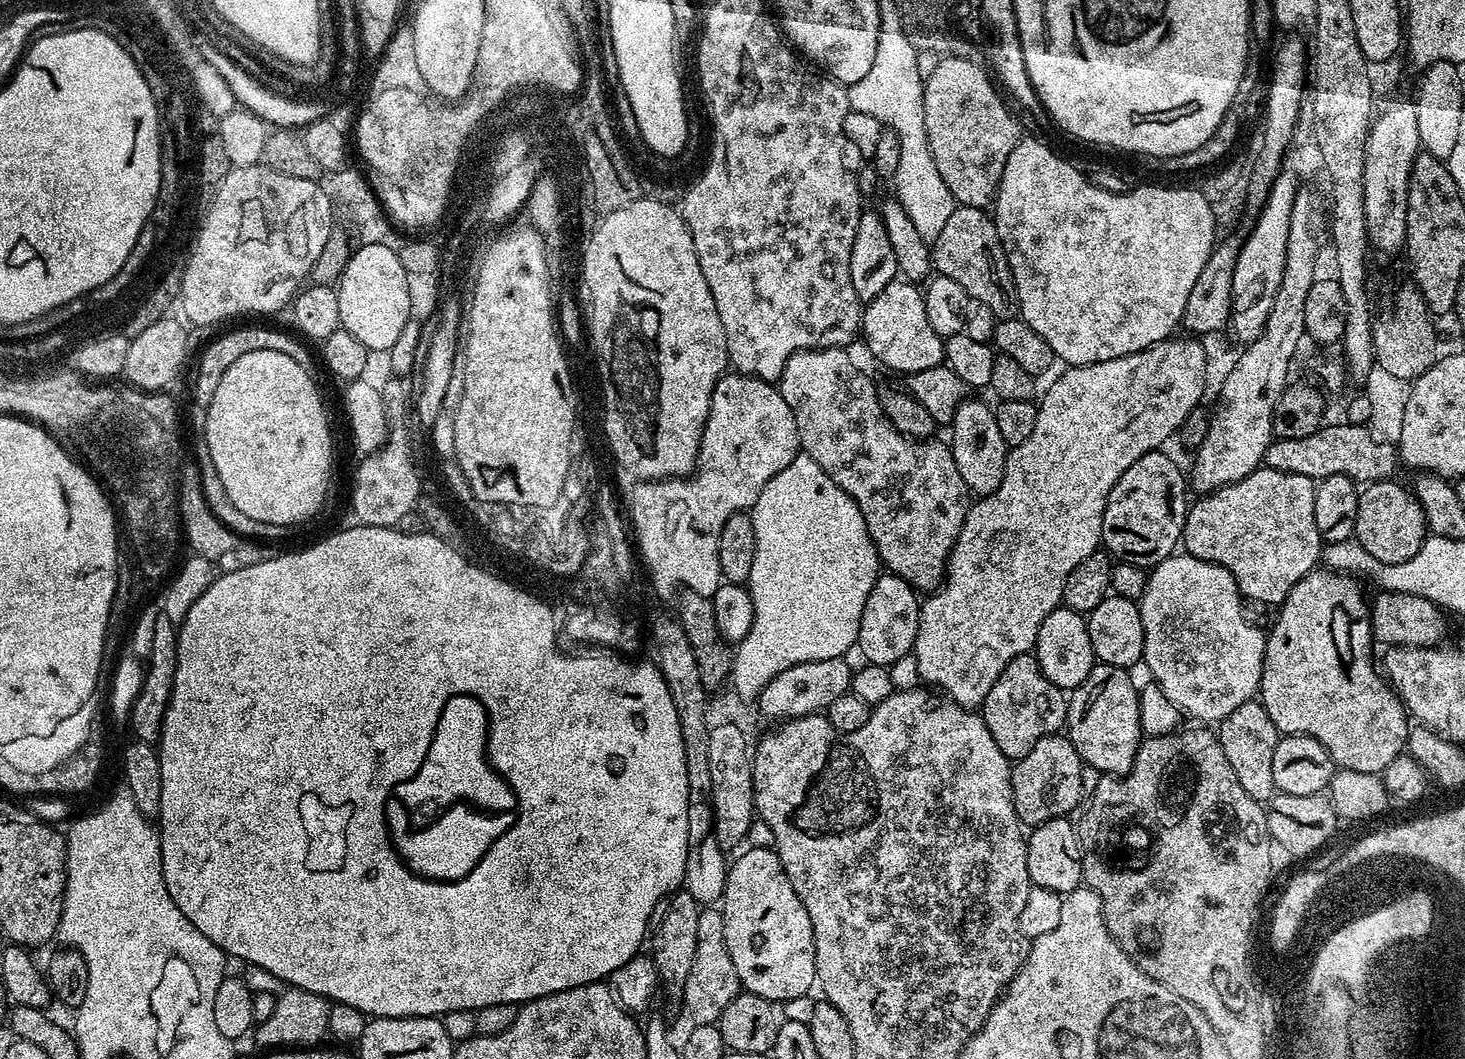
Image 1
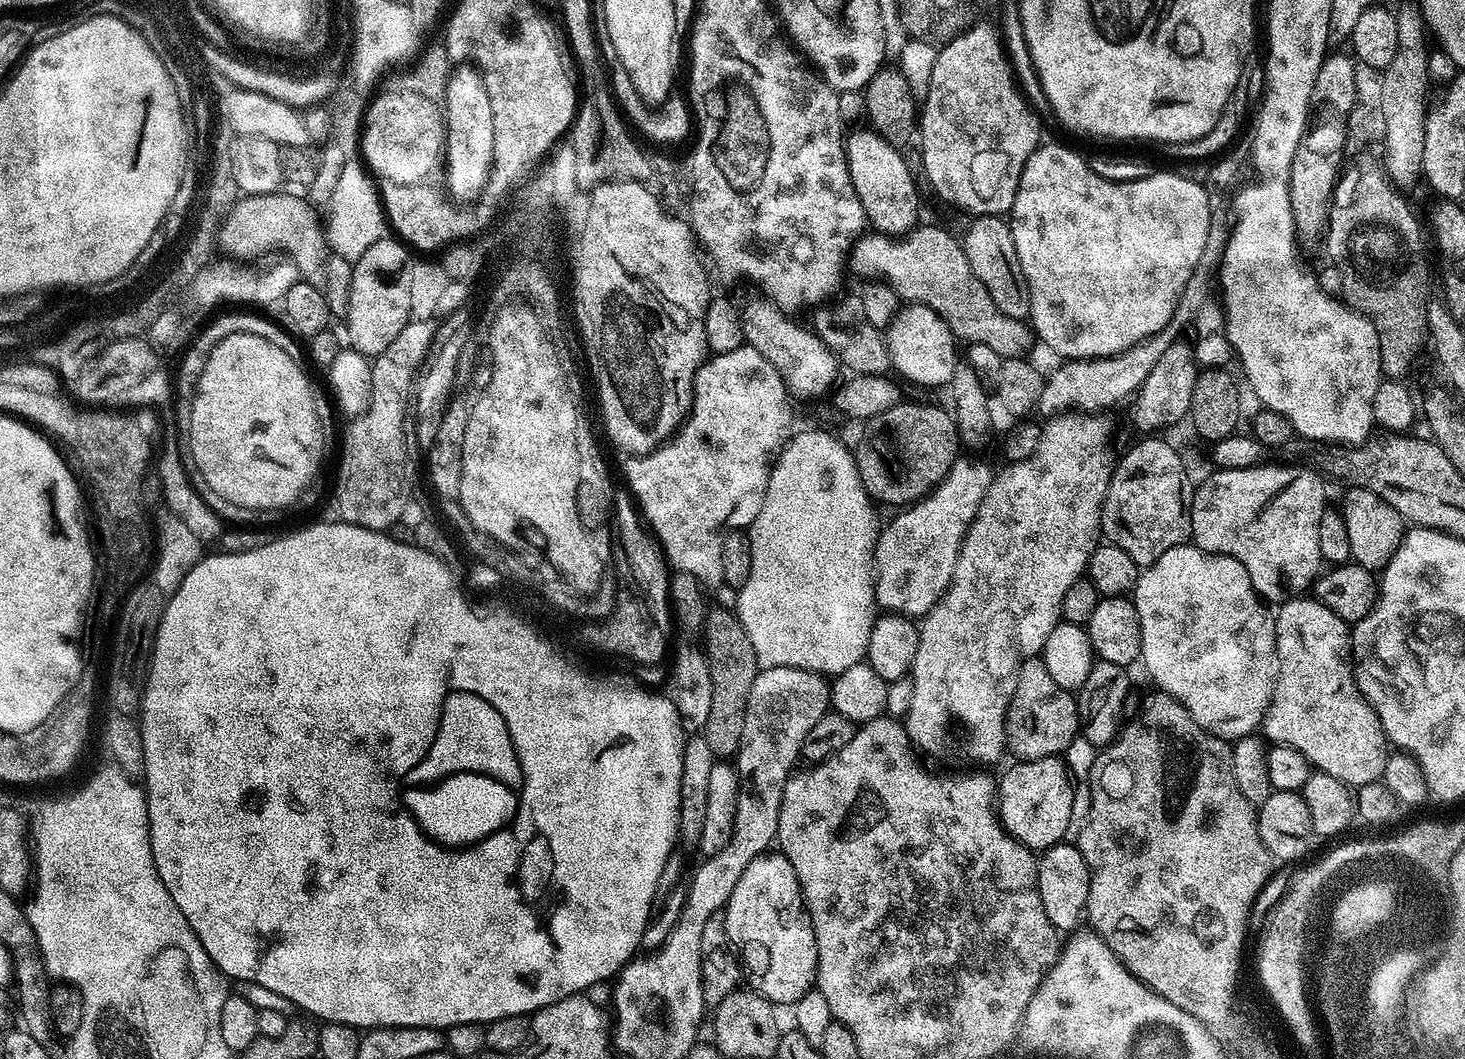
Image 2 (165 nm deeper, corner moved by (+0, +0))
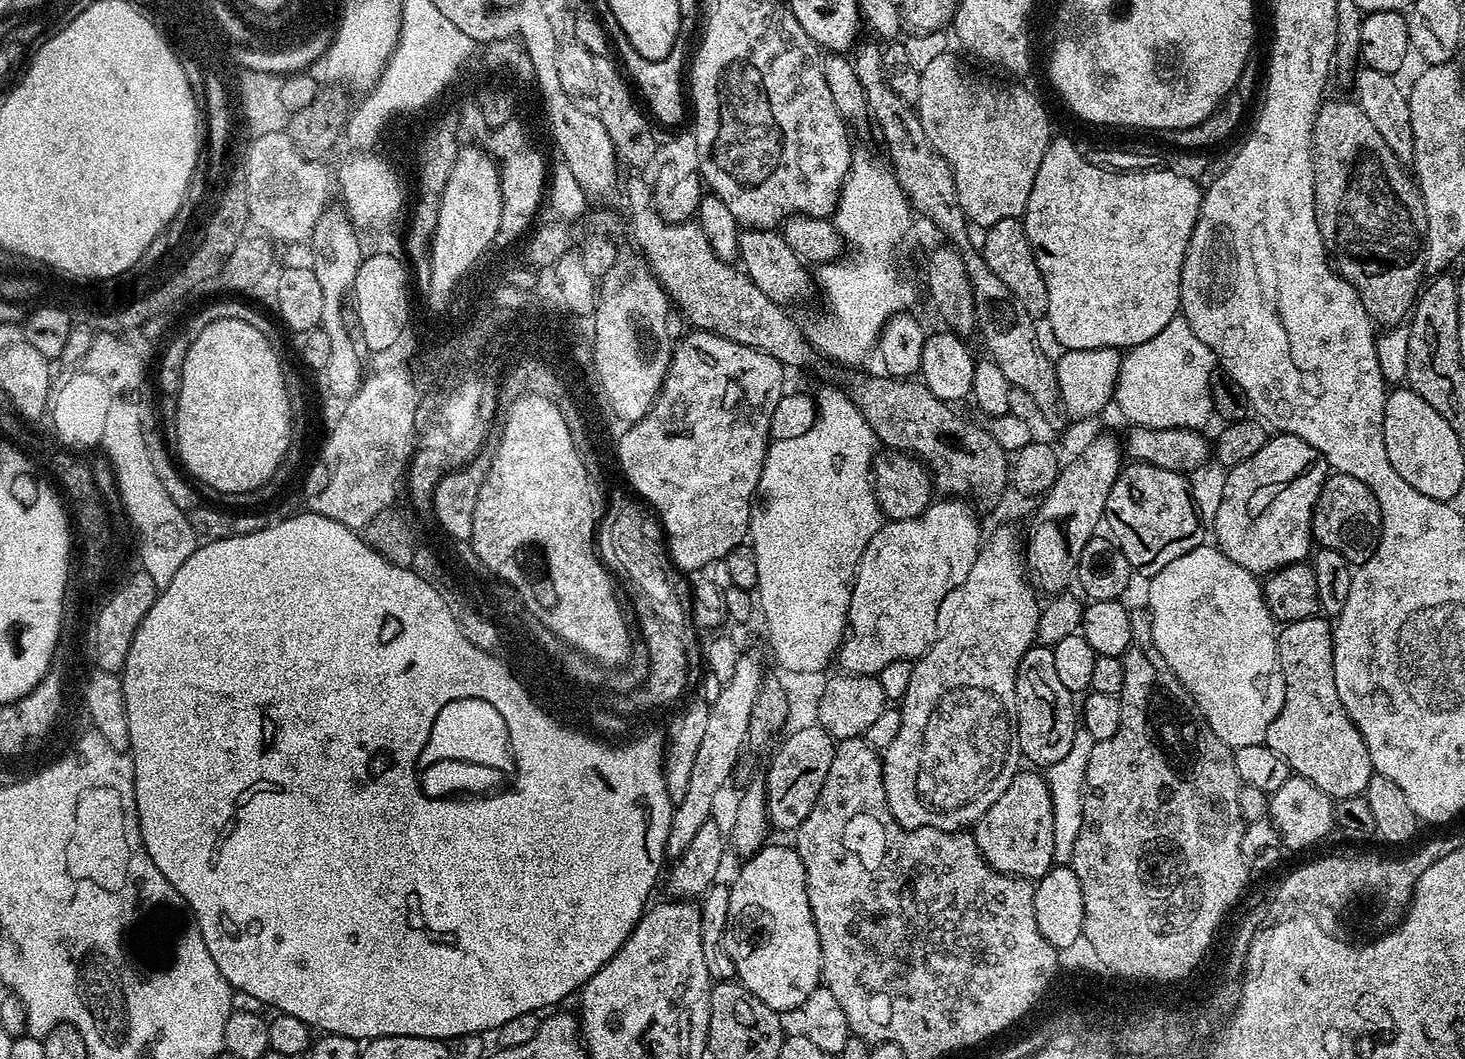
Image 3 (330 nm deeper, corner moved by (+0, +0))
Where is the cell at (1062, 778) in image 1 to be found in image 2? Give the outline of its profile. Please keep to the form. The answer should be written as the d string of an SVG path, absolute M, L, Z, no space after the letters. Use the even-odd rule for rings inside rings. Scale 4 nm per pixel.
M1047 756L1037 760L1020 760L1012 762L1004 772L1004 777L998 780L998 817L1005 832L1018 843L1033 850L1052 848L1061 843L1073 827L1072 807L1074 806L1074 785L1068 774L1067 763L1060 756Z

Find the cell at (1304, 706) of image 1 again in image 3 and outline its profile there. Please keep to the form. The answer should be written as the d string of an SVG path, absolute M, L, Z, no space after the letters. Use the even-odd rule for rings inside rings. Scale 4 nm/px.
M1319 615L1299 620L1293 624L1284 624L1276 638L1279 675L1284 675L1284 705L1280 713L1272 716L1266 730L1264 743L1274 754L1278 754L1295 775L1306 778L1318 786L1327 796L1336 800L1345 800L1359 796L1368 788L1374 774L1366 742L1338 698L1338 686L1334 686L1334 658L1332 657L1333 625Z

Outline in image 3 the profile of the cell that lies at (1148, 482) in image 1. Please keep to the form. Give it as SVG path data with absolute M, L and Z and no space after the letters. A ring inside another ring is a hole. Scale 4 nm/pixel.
M1132 462L1121 467L1118 478L1106 498L1104 520L1106 521L1106 528L1108 524L1109 530L1112 531L1110 533L1111 539L1116 547L1122 550L1122 554L1126 554L1126 558L1131 562L1133 569L1139 575L1141 572L1144 578L1156 576L1158 570L1162 570L1162 566L1174 562L1174 558L1182 558L1182 554L1200 547L1202 543L1200 516L1196 513L1196 504L1192 501L1192 492L1184 480L1187 479L1179 472Z

